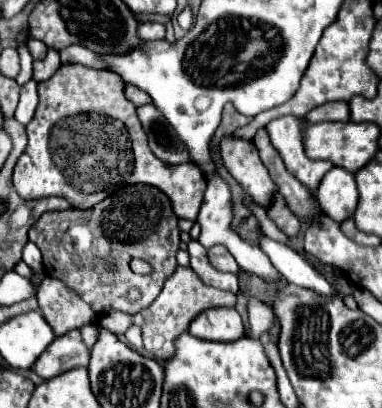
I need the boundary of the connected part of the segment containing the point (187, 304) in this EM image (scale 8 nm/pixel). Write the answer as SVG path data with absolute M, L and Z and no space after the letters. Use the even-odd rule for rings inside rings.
M177 267L175 273L165 281L163 291L159 293L159 297L145 307L143 311L135 313L135 315L127 315L127 313L107 313L105 315L105 329L113 331L115 335L125 333L131 325L139 325L143 331L143 345L145 351L151 353L157 361L165 361L169 359L175 349L173 349L173 341L175 337L179 337L183 331L187 331L189 323L205 309L209 307L221 307L221 305L235 305L235 295L233 293L223 293L211 285L205 285L201 281L201 277L191 269L191 267Z

